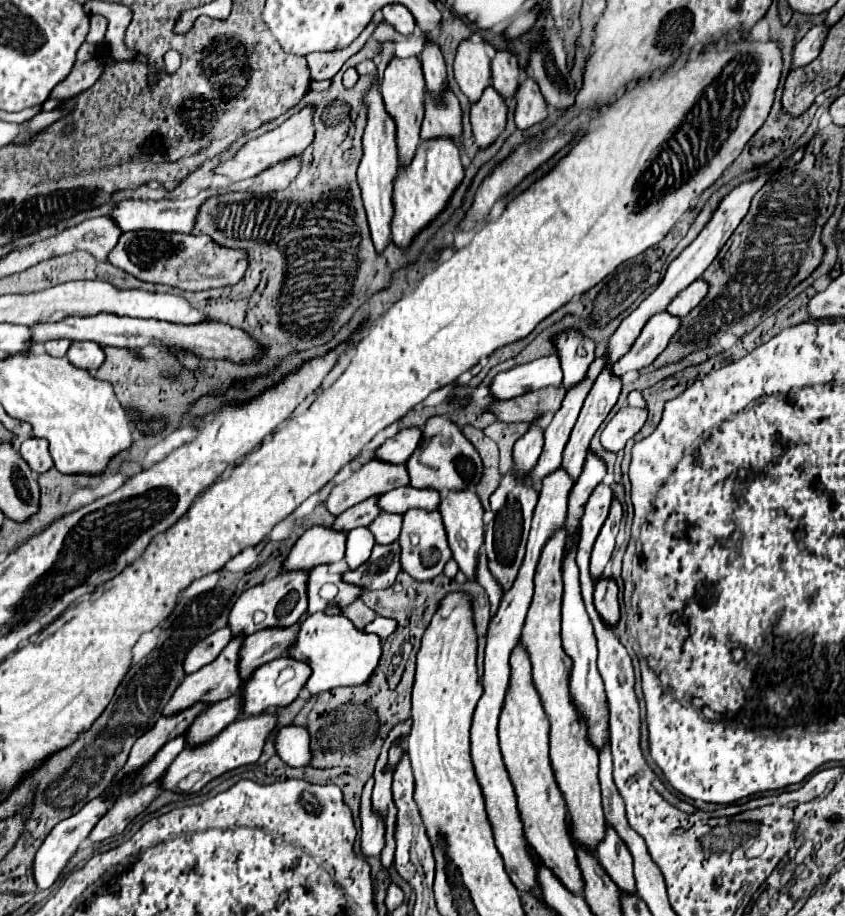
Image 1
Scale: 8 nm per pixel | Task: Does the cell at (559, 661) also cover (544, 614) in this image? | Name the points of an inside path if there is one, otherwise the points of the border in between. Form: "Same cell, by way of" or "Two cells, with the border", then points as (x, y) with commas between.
Same cell, by way of (541, 638)

